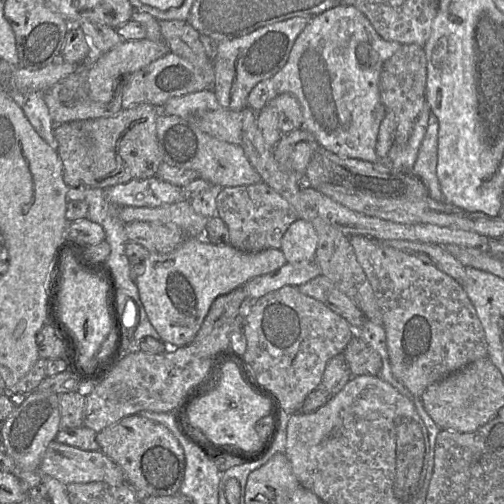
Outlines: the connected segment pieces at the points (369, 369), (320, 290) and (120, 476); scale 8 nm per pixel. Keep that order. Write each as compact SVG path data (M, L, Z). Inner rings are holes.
M354 336L343 352L352 376L377 376L382 368L379 354L364 340Z
M322 275L313 278L307 283L294 287L297 287L301 293L311 298L314 298L315 300L318 300L319 302L327 306L330 310L343 317L354 331L360 328L366 321L365 315L356 306L356 304L346 294L344 294L334 283L332 283L328 278Z
M53 440L40 462L42 475L49 475L65 486L71 483L105 482L129 485L122 469L101 450L87 451Z

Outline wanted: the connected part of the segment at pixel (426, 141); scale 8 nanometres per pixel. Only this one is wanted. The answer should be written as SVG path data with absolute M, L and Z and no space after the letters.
M431 113L412 173L424 183L431 199L442 201L443 193L437 177L438 130L438 119Z

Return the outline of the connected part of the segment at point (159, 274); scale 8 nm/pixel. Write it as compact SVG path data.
M187 237L170 253L150 253L144 272L137 277L141 302L152 326L169 348L194 341L217 297L228 294L249 280L274 272L287 263L280 249L243 252L231 244L213 244L204 237Z

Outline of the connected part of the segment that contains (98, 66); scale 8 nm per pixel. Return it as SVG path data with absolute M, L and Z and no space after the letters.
M145 38L141 40L122 41L108 52L94 54L88 72L91 99L98 102L109 102L118 82L122 78L142 69L168 52L170 52L170 49L165 41L151 41Z

